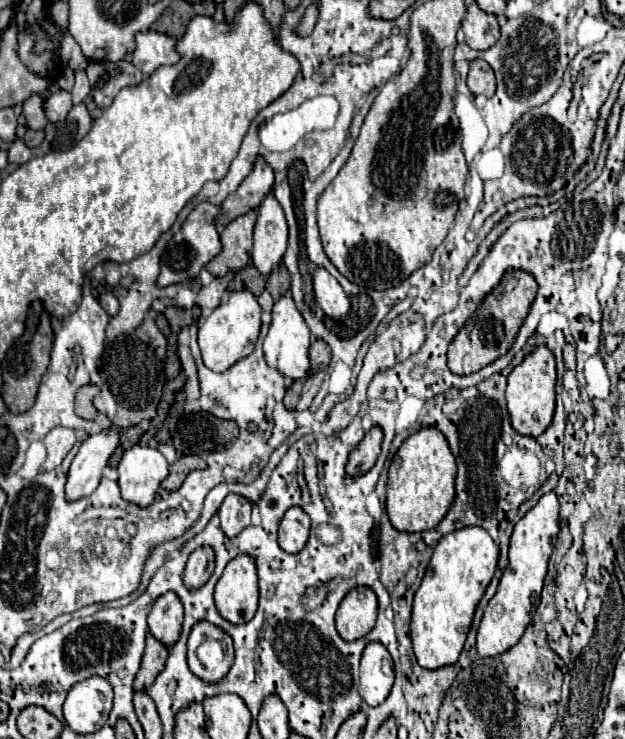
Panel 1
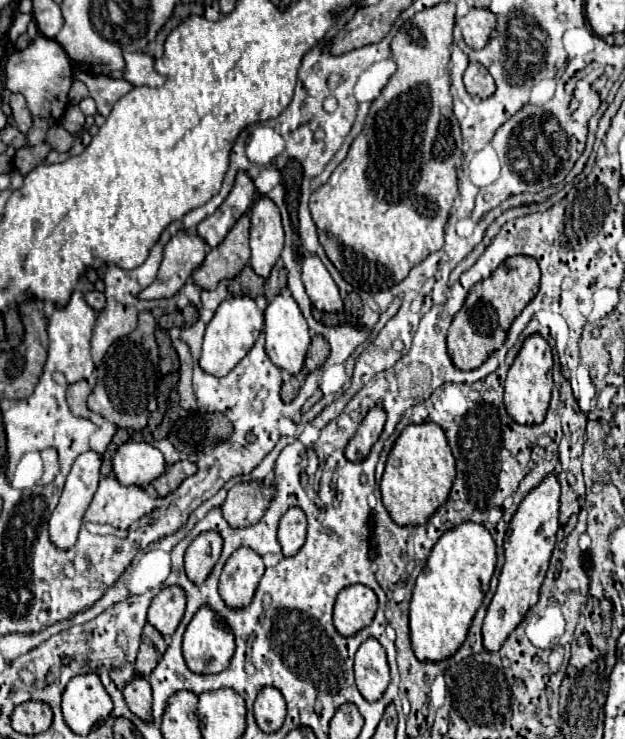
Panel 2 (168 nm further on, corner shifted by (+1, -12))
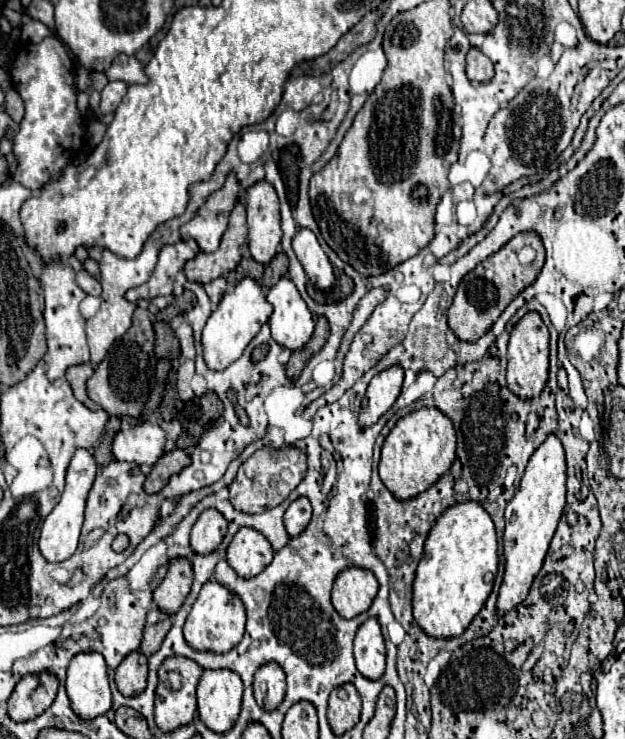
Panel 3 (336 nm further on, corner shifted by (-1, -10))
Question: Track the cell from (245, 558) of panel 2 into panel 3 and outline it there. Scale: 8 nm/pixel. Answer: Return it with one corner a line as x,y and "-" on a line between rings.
241,528
227,548
227,562
239,578
257,576
273,560
273,550
257,530

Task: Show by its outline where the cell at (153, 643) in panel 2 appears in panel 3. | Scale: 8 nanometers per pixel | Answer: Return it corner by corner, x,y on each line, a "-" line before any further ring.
159,608
151,610
147,614
147,624
145,624
145,630
143,630
141,652
145,656
155,654
161,648
167,632
169,632
169,628
171,628
171,618
165,612
161,612

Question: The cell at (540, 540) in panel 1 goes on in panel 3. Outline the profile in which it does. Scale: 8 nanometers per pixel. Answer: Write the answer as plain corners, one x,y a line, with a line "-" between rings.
549,436
533,452
527,470
521,478
521,484
517,488
517,494
509,500
505,510
503,550
507,564
497,596
497,618
505,616
509,610
519,606
527,598
529,588
543,566
545,554
557,530
563,508
565,508
565,452
559,438

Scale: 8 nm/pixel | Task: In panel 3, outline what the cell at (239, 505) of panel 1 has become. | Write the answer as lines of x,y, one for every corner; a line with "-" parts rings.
269,446
257,450
247,462
241,464
233,484
229,486
229,500
235,510
243,514
261,514
265,510
271,510
279,506
291,490
301,482
305,476
305,454
297,448
281,448
281,450
271,450

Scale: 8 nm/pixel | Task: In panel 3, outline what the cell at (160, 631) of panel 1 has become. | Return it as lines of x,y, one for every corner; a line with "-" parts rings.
173,560
161,586
153,592
153,602
161,606
161,610
165,610
167,614
175,614
185,602
191,590
191,582
193,582
191,564
185,560

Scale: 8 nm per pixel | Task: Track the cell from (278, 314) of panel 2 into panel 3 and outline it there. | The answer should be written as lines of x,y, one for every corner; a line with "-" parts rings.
281,278
269,290
267,302
273,306
273,314
269,318
273,340
291,352
305,348
315,322
295,284
289,278

